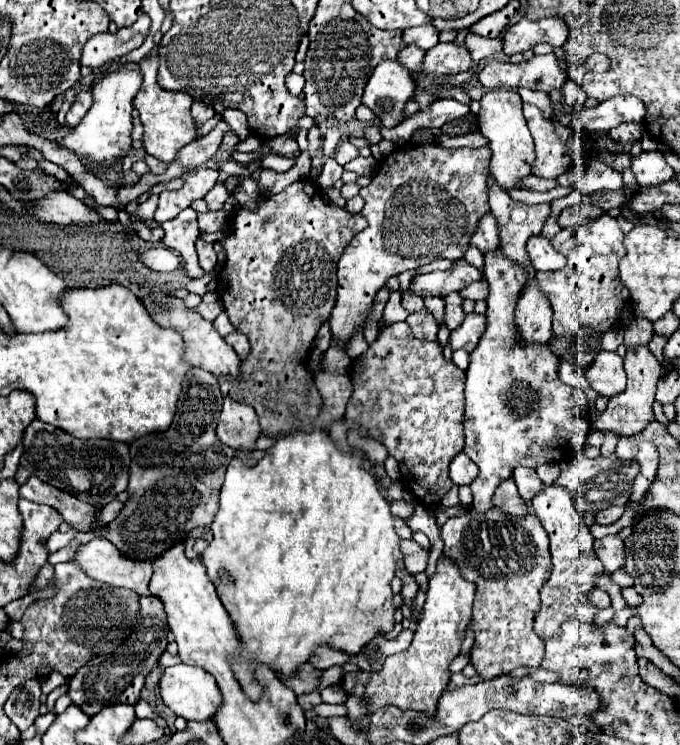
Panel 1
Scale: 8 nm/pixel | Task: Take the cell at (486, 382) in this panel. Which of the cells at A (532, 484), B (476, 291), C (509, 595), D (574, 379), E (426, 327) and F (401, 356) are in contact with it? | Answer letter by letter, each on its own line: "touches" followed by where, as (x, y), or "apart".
A: touches (523, 466)
B: touches (487, 287)
C: touches (479, 511)
D: touches (572, 385)
E: apart
F: touches (463, 411)

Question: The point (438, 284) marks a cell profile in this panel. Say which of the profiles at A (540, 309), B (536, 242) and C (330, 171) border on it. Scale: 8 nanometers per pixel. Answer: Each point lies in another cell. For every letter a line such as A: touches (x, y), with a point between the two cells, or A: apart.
A: apart
B: apart
C: apart

